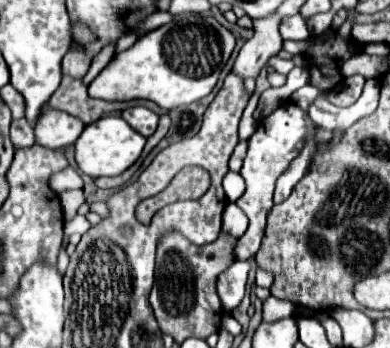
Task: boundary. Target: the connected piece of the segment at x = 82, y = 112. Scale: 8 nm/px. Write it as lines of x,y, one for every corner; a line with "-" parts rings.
70,76
62,78
62,84
58,92
48,102
56,110
64,110
72,116
78,116
84,124
96,122
102,114
114,112
114,110
124,110
128,106
134,106
136,102
106,102
106,100
94,100
88,96
86,86
82,80
74,80

